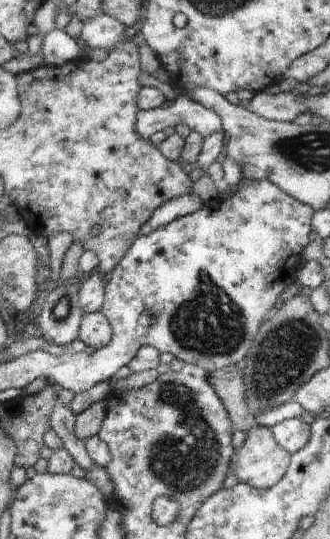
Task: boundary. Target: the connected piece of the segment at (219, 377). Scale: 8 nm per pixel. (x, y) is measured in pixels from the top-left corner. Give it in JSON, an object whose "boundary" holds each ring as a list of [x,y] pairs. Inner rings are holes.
{"boundary":[[[231,365],[205,375],[229,410],[231,421],[237,427],[235,431],[243,431],[248,435],[249,431],[254,429],[253,422],[256,422],[256,419],[251,413],[251,407],[245,395],[247,387],[245,387],[243,370]]]}

